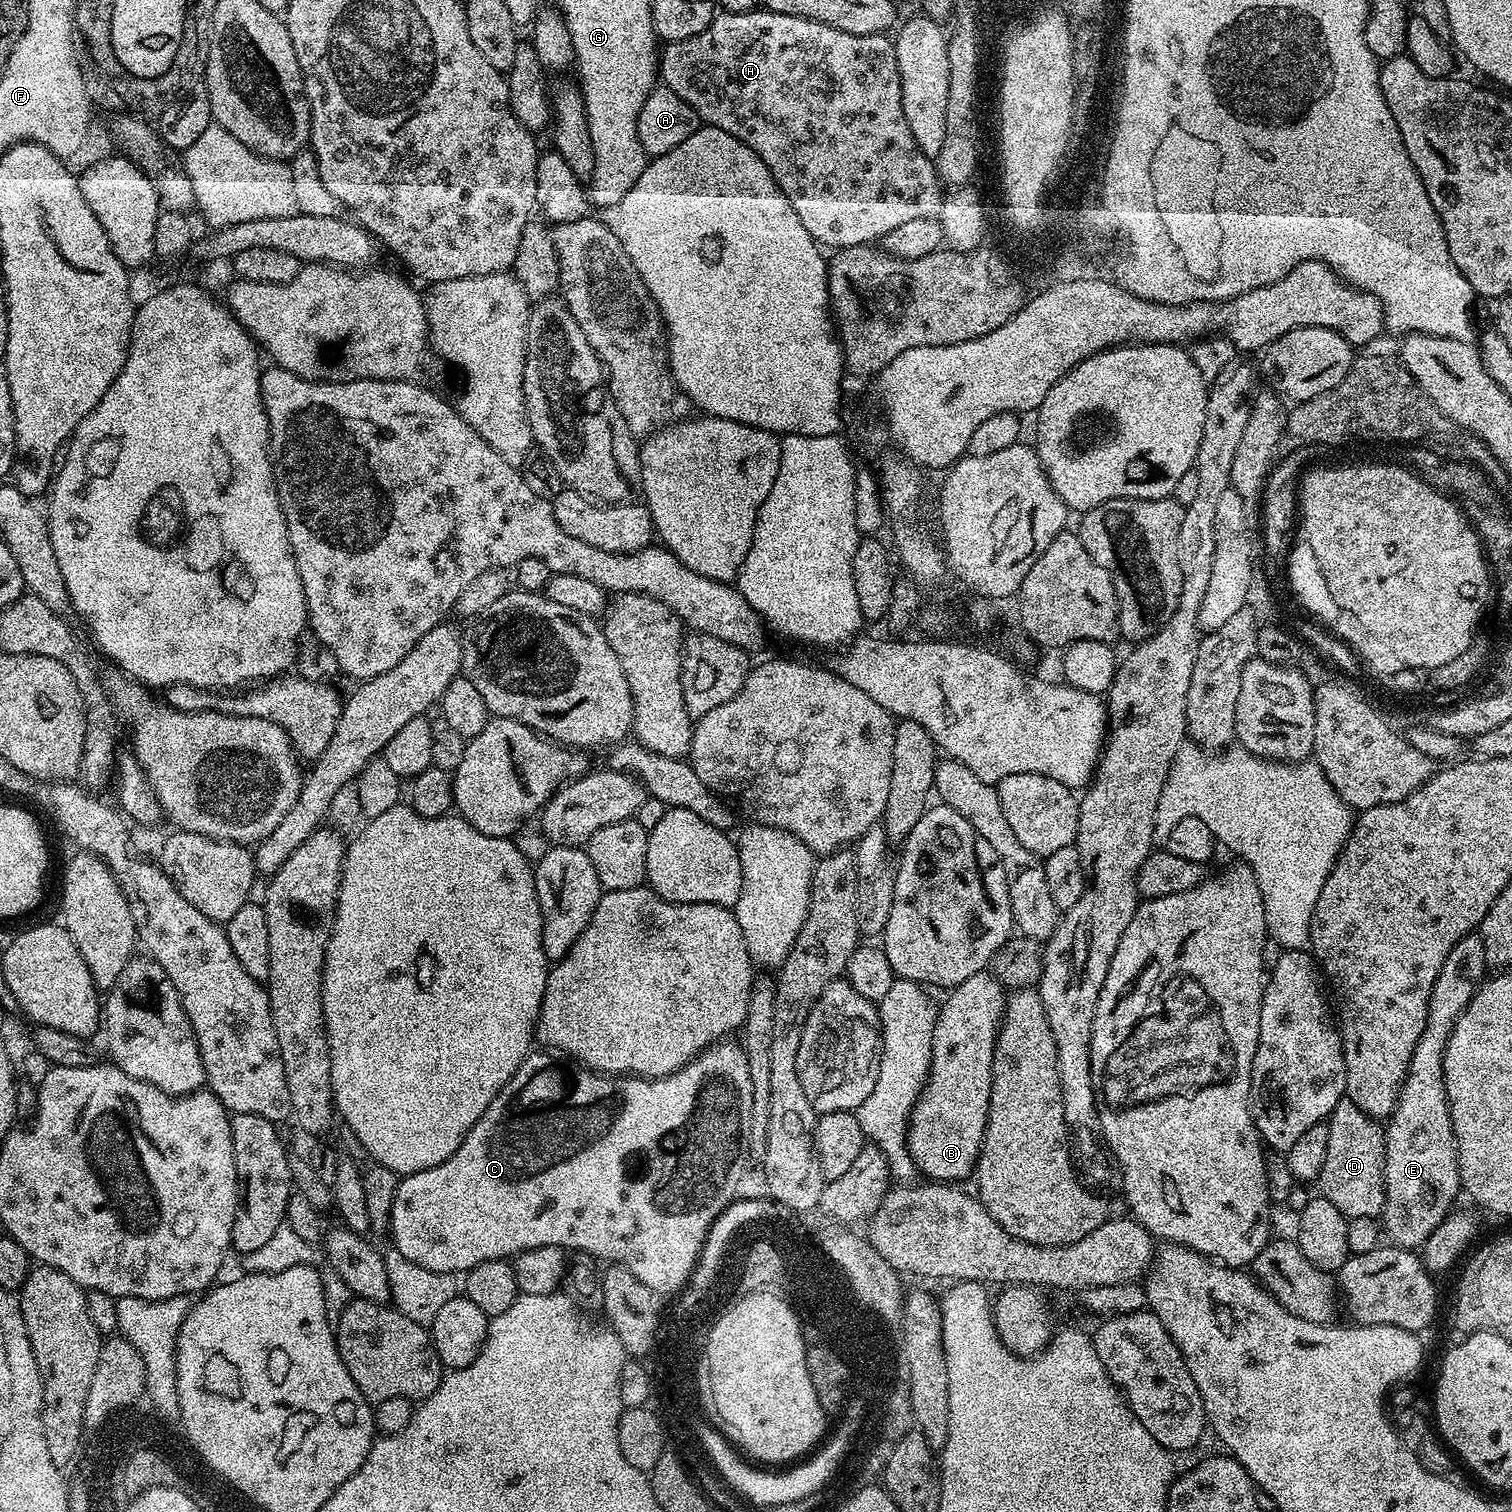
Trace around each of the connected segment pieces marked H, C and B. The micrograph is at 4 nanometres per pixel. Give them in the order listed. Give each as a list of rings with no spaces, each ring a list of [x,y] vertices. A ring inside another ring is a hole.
[[[767,10],[721,11],[713,15],[710,26],[706,26],[702,34],[694,34],[694,38],[673,40],[663,45],[658,56],[658,76],[663,87],[674,90],[678,98],[685,100],[700,115],[705,125],[726,130],[726,134],[750,146],[750,150],[754,150],[754,154],[758,154],[758,158],[766,162],[774,182],[780,187],[782,194],[790,198],[794,214],[798,214],[802,226],[810,230],[816,243],[821,246],[829,244],[829,249],[835,250],[849,248],[855,244],[871,245],[890,230],[902,226],[902,222],[914,222],[914,218],[936,218],[940,215],[940,207],[944,205],[942,185],[936,177],[933,157],[927,156],[918,146],[918,142],[914,142],[914,134],[910,134],[910,125],[907,124],[906,114],[902,110],[902,86],[896,61],[896,45],[887,35],[846,34],[846,30],[814,22],[810,18]]]
[[[732,1042],[711,1044],[709,1048],[698,1053],[685,1068],[680,1068],[669,1076],[655,1078],[597,1074],[591,1068],[575,1062],[556,1064],[557,1057],[551,1051],[529,1051],[528,1057],[520,1063],[510,1082],[502,1086],[490,1106],[486,1106],[482,1118],[478,1118],[478,1122],[464,1135],[462,1146],[458,1146],[458,1150],[454,1150],[454,1154],[450,1154],[446,1162],[430,1166],[430,1170],[405,1176],[397,1183],[390,1221],[390,1237],[392,1236],[393,1242],[396,1243],[393,1244],[395,1251],[418,1266],[426,1266],[426,1270],[467,1274],[471,1268],[484,1260],[508,1260],[538,1246],[558,1246],[565,1250],[573,1248],[578,1252],[576,1254],[583,1254],[597,1261],[623,1264],[630,1270],[630,1274],[634,1274],[634,1278],[638,1278],[638,1282],[650,1286],[654,1294],[679,1293],[688,1283],[697,1264],[708,1229],[716,1217],[737,1199],[736,1183],[744,1172],[746,1133],[752,1113],[750,1066],[746,1062],[743,1047],[739,1043],[728,1043]]]
[[[991,971],[970,974],[966,982],[947,993],[944,1005],[939,1005],[934,1022],[932,1061],[928,1081],[908,1117],[908,1152],[916,1163],[916,1171],[932,1182],[964,1182],[976,1171],[980,1148],[984,1145],[984,1131],[988,1125],[988,1107],[992,1089],[992,1063],[996,1036],[1000,1032],[1000,1021],[1004,1019],[1006,989]]]

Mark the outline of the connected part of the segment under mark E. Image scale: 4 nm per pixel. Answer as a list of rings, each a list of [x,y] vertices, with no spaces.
[[[1479,931],[1458,938],[1446,954],[1446,962],[1442,962],[1442,974],[1438,974],[1438,982],[1434,982],[1434,990],[1430,990],[1430,1006],[1426,1030],[1422,1030],[1422,1038],[1418,1038],[1418,1046],[1414,1046],[1414,1054],[1410,1058],[1408,1073],[1400,1093],[1396,1099],[1396,1109],[1387,1117],[1384,1128],[1384,1185],[1386,1186],[1386,1202],[1382,1213],[1382,1228],[1391,1243],[1398,1248],[1416,1250],[1424,1245],[1430,1234],[1453,1211],[1457,1203],[1456,1195],[1461,1195],[1462,1185],[1458,1170],[1458,1154],[1456,1153],[1456,1135],[1452,1129],[1452,1115],[1446,1094],[1444,1081],[1444,1051],[1452,1033],[1452,1027],[1461,1012],[1466,1010],[1470,998],[1476,993],[1489,971],[1486,962],[1486,946]]]

